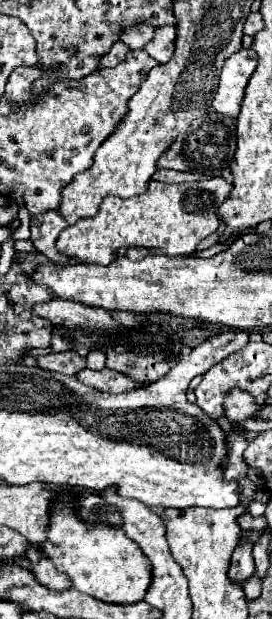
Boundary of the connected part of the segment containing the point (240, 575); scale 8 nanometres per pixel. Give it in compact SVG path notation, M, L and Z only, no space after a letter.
M239 541L239 545L233 551L231 557L231 567L229 567L229 577L231 581L243 583L251 573L253 573L253 545L251 541Z

